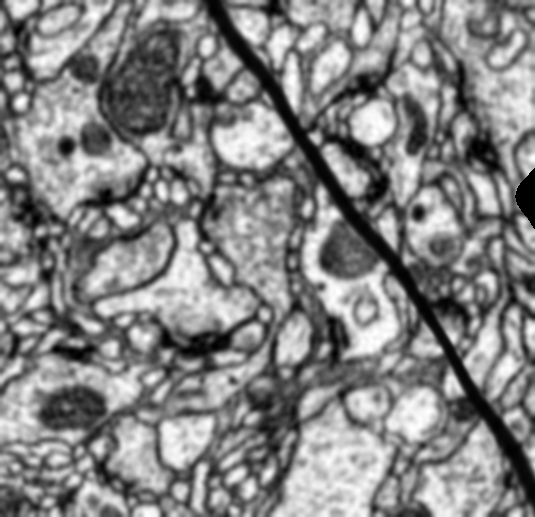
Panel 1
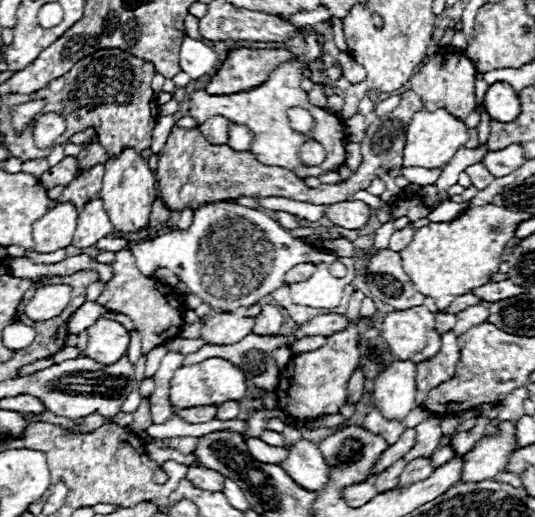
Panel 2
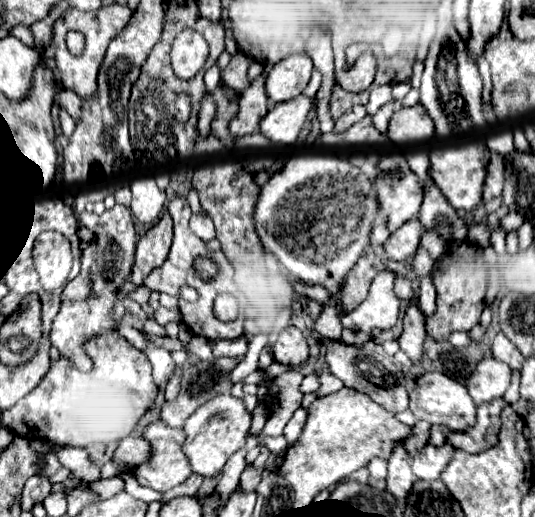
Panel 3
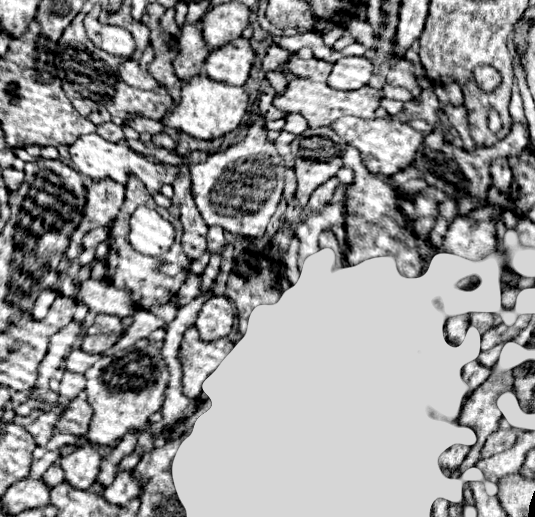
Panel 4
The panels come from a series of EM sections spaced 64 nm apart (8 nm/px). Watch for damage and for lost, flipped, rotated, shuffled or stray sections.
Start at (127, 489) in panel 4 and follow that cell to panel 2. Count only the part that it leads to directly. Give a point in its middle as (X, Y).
(499, 164)

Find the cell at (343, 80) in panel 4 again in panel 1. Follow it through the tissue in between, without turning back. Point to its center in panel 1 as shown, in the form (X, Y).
(373, 125)

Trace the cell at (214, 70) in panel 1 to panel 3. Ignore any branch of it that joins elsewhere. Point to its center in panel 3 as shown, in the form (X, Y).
(235, 76)

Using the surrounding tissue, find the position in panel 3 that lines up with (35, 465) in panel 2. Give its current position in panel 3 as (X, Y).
(525, 27)

